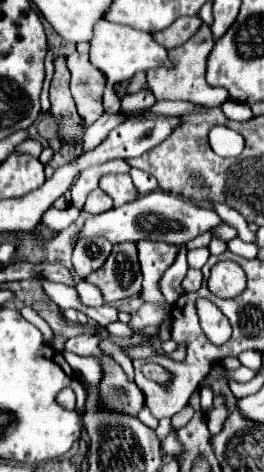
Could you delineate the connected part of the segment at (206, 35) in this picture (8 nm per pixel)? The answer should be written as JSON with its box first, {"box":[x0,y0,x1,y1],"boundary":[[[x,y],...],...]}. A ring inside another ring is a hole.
{"box":[147,24,229,108],"boundary":[[[203,24],[189,42],[185,42],[181,48],[169,50],[169,58],[173,60],[175,68],[155,68],[155,70],[147,72],[147,82],[149,82],[153,96],[157,100],[189,100],[189,102],[203,104],[209,108],[215,108],[215,106],[221,106],[223,102],[227,102],[229,92],[225,88],[213,88],[205,80],[207,56],[213,50],[213,44],[215,44],[215,40],[213,40],[211,28],[207,24]]]}

